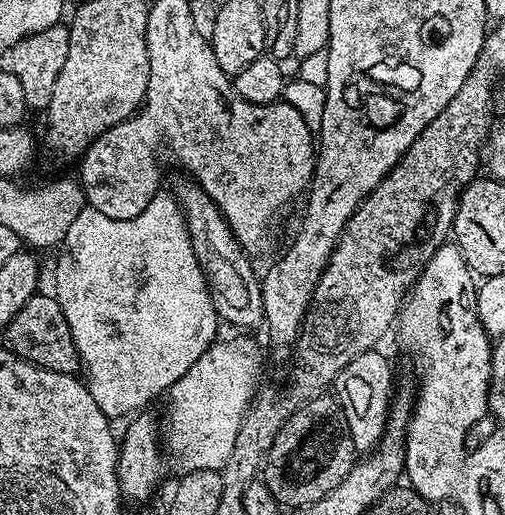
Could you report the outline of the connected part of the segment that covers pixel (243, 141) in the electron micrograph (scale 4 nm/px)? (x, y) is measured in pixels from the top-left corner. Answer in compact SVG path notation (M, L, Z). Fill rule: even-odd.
M224 70L217 72L217 104L213 108L177 108L177 100L165 100L165 96L157 96L157 88L147 82L145 103L138 114L119 122L102 136L98 136L80 157L81 191L88 207L99 210L99 214L107 214L107 218L126 220L135 218L135 214L143 214L147 202L158 195L161 184L161 168L157 165L157 147L166 140L177 160L193 175L192 179L215 202L221 211L221 217L228 222L242 251L250 257L258 258L273 244L273 236L269 231L273 228L273 219L281 207L292 196L306 191L313 178L315 163L315 136L303 122L303 118L295 106L284 102L276 104L252 104L235 94L234 85Z

